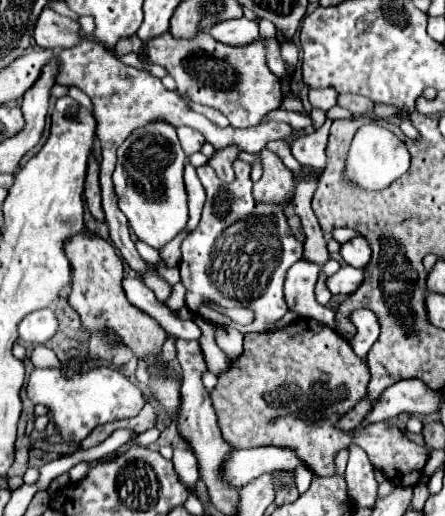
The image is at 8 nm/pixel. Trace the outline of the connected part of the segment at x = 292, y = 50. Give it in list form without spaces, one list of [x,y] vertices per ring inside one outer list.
[[[280,34],[280,44],[282,44],[282,58],[286,60],[286,64],[296,66],[298,64],[298,48],[294,44],[288,44],[282,34]]]

